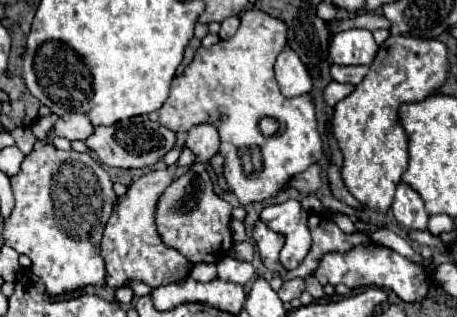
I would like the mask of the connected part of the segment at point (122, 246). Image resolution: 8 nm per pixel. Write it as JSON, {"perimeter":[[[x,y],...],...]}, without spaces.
{"perimeter":[[[152,170],[132,182],[128,192],[118,198],[114,212],[106,222],[100,250],[106,262],[106,284],[110,288],[120,288],[128,280],[142,280],[144,284],[158,288],[184,280],[190,274],[192,264],[180,252],[164,246],[164,242],[160,242],[160,234],[156,234],[156,202],[170,184],[170,170]]]}

